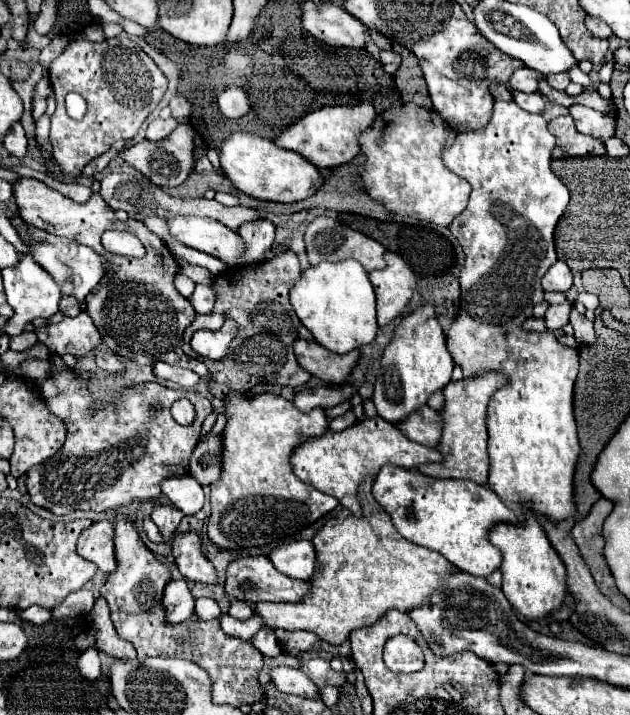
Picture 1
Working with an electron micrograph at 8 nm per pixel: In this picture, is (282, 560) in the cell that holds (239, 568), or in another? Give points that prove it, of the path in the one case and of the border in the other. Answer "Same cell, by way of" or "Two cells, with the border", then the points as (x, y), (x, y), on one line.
Two cells, with the border (267, 557), (280, 573), (286, 574), (288, 577), (307, 581)

